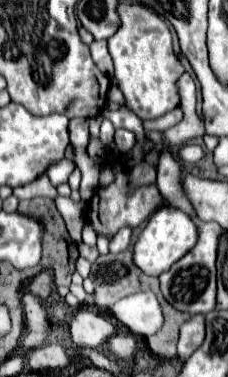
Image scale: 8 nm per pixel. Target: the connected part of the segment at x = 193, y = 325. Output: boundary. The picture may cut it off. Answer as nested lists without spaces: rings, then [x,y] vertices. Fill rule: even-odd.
[[[193,315],[187,323],[181,325],[177,355],[181,359],[187,359],[203,343],[203,339],[205,339],[205,317]]]

